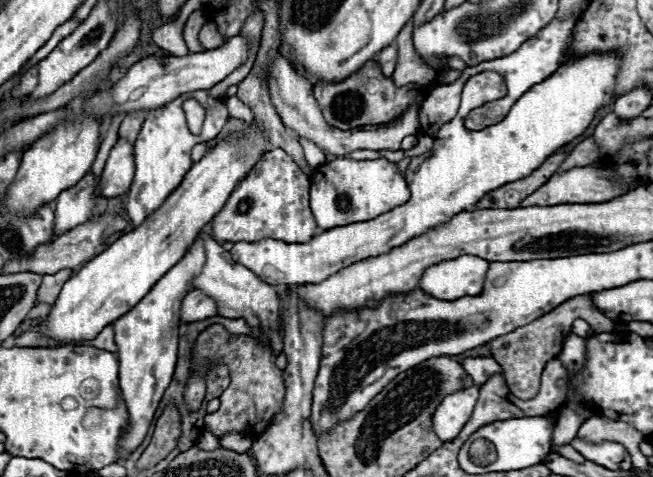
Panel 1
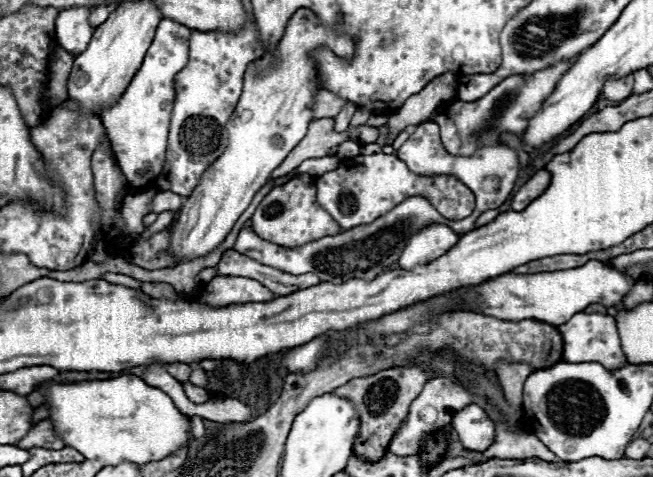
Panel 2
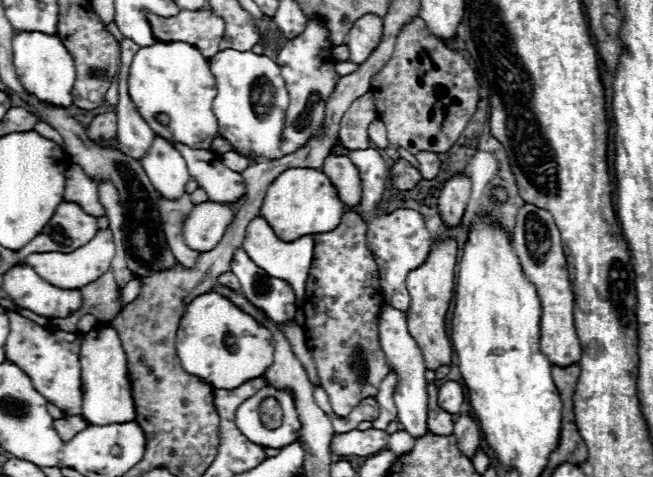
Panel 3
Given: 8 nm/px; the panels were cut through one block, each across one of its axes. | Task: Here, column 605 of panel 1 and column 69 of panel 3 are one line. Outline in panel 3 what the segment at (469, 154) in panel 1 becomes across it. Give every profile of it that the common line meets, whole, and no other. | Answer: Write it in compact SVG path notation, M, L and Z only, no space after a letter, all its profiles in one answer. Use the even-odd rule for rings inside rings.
M22 32L14 34L14 72L22 86L26 86L28 94L34 94L40 102L54 102L54 106L70 106L72 90L76 82L74 60L70 52L64 48L58 36L48 36L42 32Z

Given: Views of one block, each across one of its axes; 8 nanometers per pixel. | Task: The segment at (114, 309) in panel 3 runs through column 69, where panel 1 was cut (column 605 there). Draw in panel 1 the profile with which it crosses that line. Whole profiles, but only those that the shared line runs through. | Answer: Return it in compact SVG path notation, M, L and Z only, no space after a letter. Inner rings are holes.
M582 294L582 296L574 296L574 298L566 300L566 302L562 302L552 312L546 312L544 316L536 318L534 322L530 322L526 326L520 326L514 332L508 332L508 334L498 336L498 338L490 340L488 344L484 344L486 348L490 348L492 358L502 366L506 384L508 384L510 392L516 398L532 400L538 394L538 390L540 390L540 374L542 374L546 362L554 360L560 354L562 342L572 332L572 322L576 318L584 318L592 326L594 332L612 332L614 330L614 320L600 314L592 306L592 300L588 298L588 294Z

